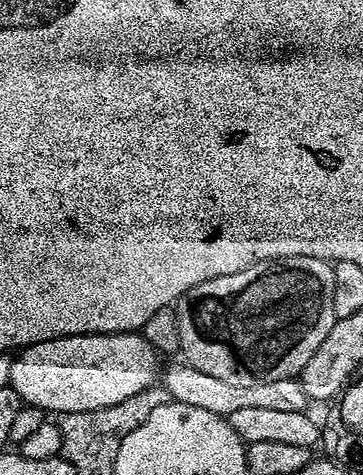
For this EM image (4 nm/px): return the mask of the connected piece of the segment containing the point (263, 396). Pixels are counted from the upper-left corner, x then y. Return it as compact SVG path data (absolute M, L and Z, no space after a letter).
M188 363L173 365L163 373L163 388L172 400L187 403L187 407L199 407L202 411L211 411L215 415L228 419L231 411L240 411L246 407L264 407L275 411L306 412L311 402L307 391L303 391L297 377L275 379L271 383L254 383L246 387L244 383L231 383L227 379L218 379L215 375L206 375Z

